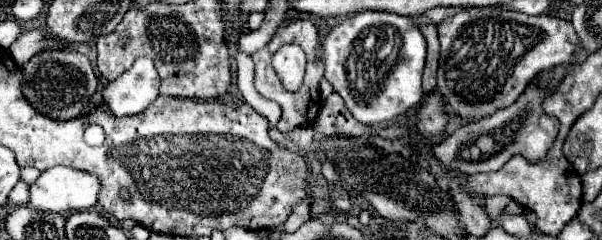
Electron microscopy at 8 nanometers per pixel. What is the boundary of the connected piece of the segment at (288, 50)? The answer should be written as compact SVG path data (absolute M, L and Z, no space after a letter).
M284 45L272 57L272 65L282 79L282 85L296 89L302 83L302 77L304 77L306 55L304 55L300 45Z

